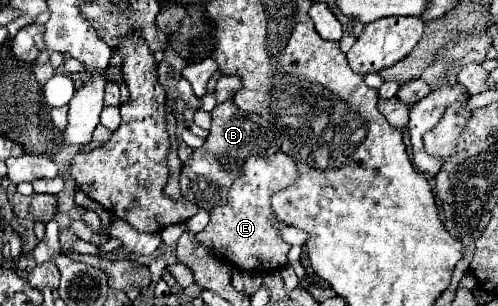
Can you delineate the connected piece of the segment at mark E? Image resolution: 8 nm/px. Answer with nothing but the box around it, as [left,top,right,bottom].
[197,153,297,272]

